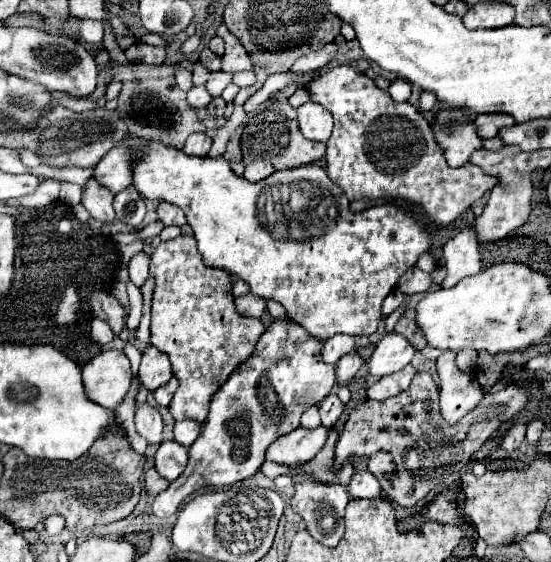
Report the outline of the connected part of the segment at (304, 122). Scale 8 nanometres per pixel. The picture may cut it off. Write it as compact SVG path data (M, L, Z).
M303 103L297 107L297 119L299 119L299 129L307 139L313 141L327 141L331 131L333 131L333 119L331 113L319 105L319 103Z

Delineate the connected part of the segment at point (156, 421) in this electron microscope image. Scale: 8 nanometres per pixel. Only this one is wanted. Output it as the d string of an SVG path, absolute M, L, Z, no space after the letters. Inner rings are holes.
M135 403L135 427L137 427L137 433L143 435L151 445L159 445L163 441L161 413L149 403Z

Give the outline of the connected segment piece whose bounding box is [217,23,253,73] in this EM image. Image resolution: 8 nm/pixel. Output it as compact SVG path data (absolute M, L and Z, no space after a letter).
M223 23L217 27L217 35L223 37L223 41L225 41L225 53L223 53L223 65L221 65L223 71L237 73L237 71L250 71L253 69L253 63L249 55L247 55L247 51L245 51L243 45L225 29Z

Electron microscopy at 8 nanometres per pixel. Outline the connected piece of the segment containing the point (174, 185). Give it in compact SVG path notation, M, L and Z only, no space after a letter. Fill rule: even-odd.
M133 135L123 137L119 145L133 157L133 187L145 199L167 201L183 209L209 267L225 267L243 279L253 295L279 301L293 321L319 339L338 333L369 336L376 332L383 319L383 299L395 289L403 271L431 247L427 231L395 205L351 213L339 187L315 163L275 171L267 179L249 183L235 175L223 157L191 157L181 149ZM281 183L311 183L325 195L319 197L321 203L311 199L307 209L295 213L301 215L301 225L291 217L279 219L285 211L275 211L261 199Z

